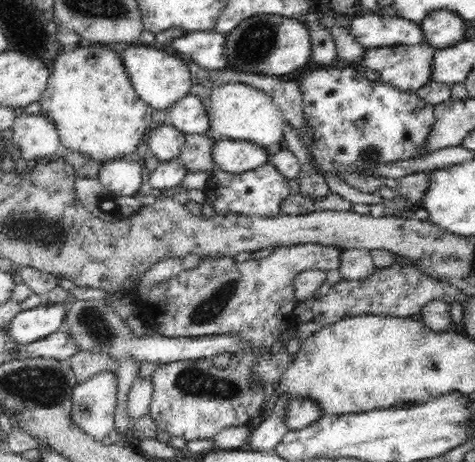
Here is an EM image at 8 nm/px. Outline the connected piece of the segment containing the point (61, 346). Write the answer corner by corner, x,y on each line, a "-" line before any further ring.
59,329
41,340
18,346
18,354
22,358
43,357
65,361
79,351
81,350
74,336
68,334
65,329

